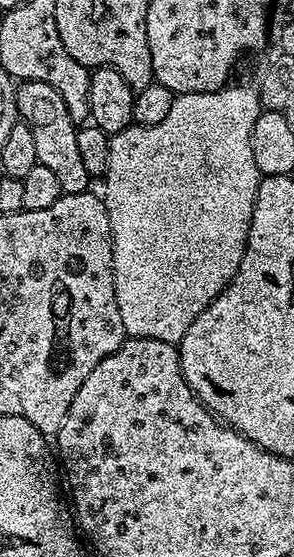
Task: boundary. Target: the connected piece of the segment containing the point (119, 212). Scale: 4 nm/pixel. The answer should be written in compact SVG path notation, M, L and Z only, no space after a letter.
M227 85L212 92L196 92L195 94L180 94L175 97L168 117L160 120L160 124L151 126L131 125L119 134L110 135L108 148L108 168L104 175L106 194L104 201L108 220L112 224L112 260L114 261L114 287L116 288L116 308L120 308L120 320L124 320L127 335L132 338L147 338L148 340L164 340L175 344L192 328L196 316L220 296L220 292L236 276L240 268L240 260L246 251L246 241L250 231L252 212L256 204L256 192L260 175L256 168L256 156L252 156L252 128L260 113L260 103L257 89L250 86Z

